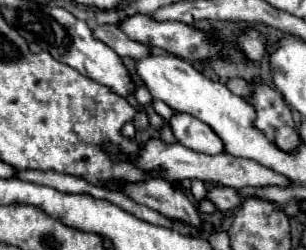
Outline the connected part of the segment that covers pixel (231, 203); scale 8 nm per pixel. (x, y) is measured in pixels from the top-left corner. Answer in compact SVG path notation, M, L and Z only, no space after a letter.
M211 187L211 189L207 191L205 199L209 199L219 211L235 209L235 207L239 207L239 203L241 203L237 191L231 189L231 187Z

